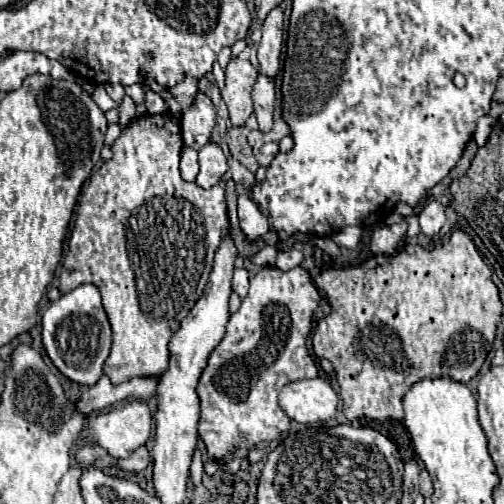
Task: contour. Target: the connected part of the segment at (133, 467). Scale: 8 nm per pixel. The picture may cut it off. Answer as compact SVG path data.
M138 447L128 459L118 459L118 465L124 469L124 471L132 471L132 473L140 473L148 467L150 463L150 453L146 447Z

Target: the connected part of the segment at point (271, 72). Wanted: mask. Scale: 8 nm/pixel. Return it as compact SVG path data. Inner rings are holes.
M274 7L268 17L262 23L262 41L258 45L258 61L260 61L260 73L268 77L276 77L280 67L280 49L282 49L282 7Z

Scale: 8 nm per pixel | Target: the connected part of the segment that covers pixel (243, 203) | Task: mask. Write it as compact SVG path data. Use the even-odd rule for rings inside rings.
M242 193L238 199L238 217L240 227L248 239L258 239L270 229L268 217L258 209L258 205L246 193Z

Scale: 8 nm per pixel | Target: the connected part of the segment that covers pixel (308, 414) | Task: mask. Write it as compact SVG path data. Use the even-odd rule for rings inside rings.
M302 379L288 383L280 393L280 407L298 423L326 423L334 419L338 395L324 379Z

